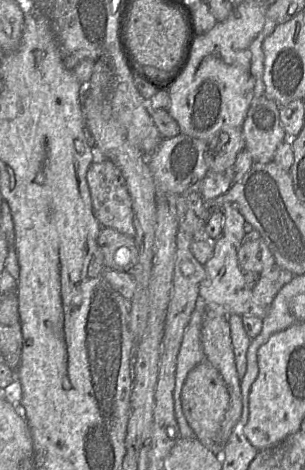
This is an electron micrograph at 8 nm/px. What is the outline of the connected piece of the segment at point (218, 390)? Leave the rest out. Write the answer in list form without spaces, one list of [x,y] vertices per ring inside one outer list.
[[[206,360],[196,365],[187,375],[181,399],[183,413],[195,438],[203,444],[211,446],[216,441],[230,401],[227,386],[219,371]]]

